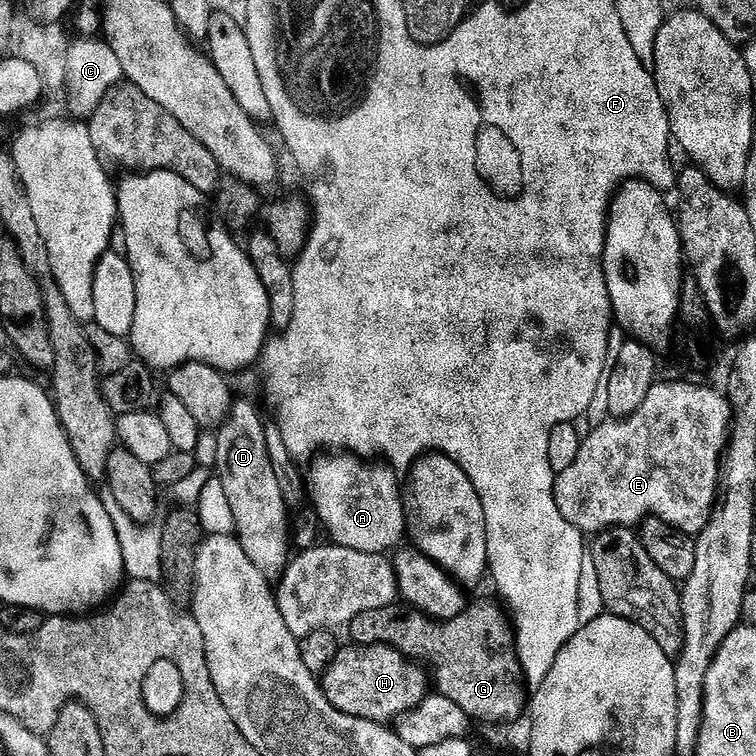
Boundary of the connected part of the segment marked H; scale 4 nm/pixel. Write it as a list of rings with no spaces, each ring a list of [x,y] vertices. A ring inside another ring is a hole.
[[[381,644],[347,647],[339,649],[332,664],[322,675],[324,696],[342,714],[387,725],[392,722],[388,720],[399,721],[428,699],[430,676],[419,663]]]

